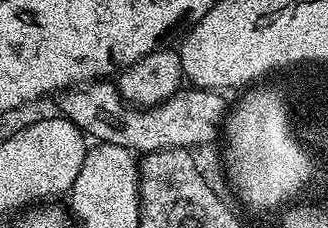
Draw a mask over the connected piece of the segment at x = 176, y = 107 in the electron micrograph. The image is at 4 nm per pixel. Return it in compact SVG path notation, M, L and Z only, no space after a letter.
M106 79L71 87L61 94L57 112L66 117L87 138L107 145L119 145L135 154L161 149L190 149L193 141L210 145L219 140L220 126L228 113L228 104L221 92L197 87L183 87L158 105L135 107L127 105L118 93L117 84Z

